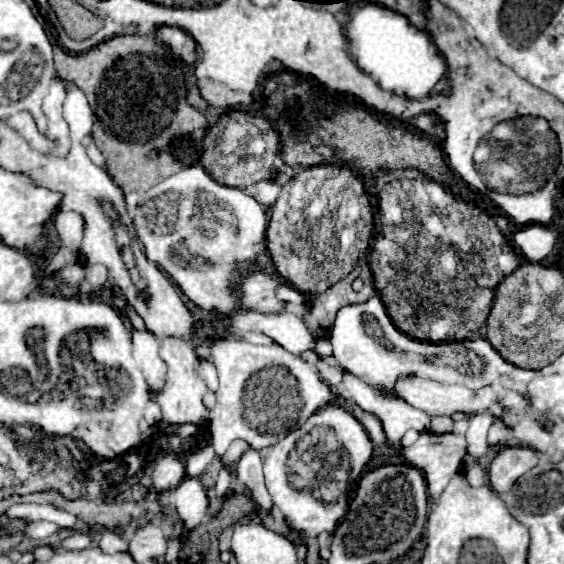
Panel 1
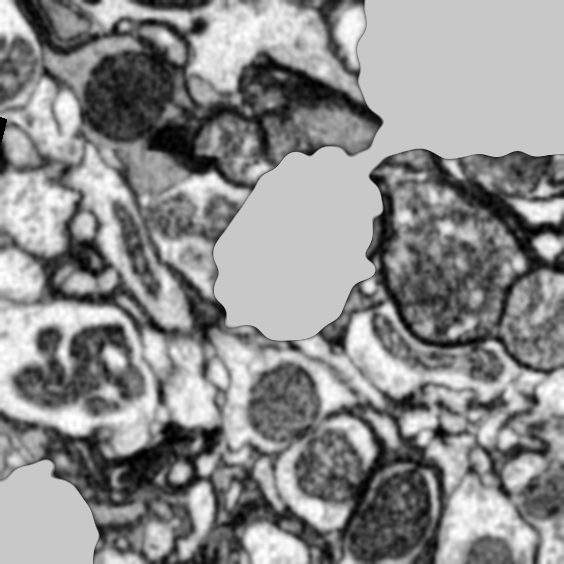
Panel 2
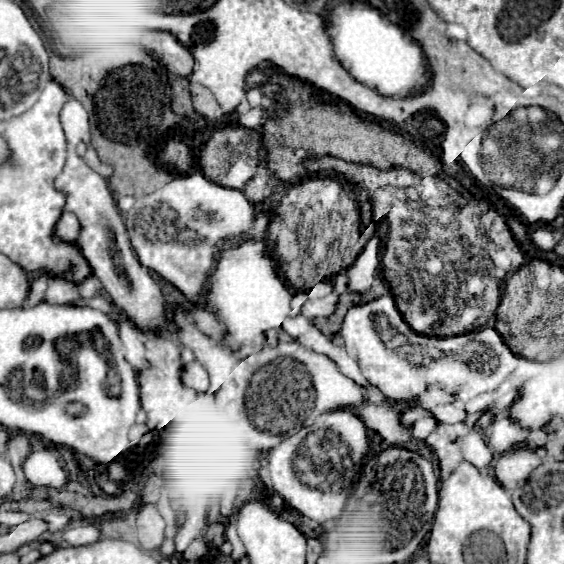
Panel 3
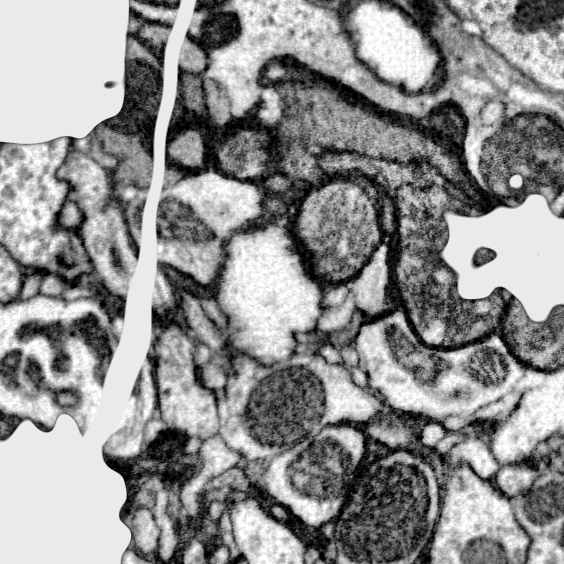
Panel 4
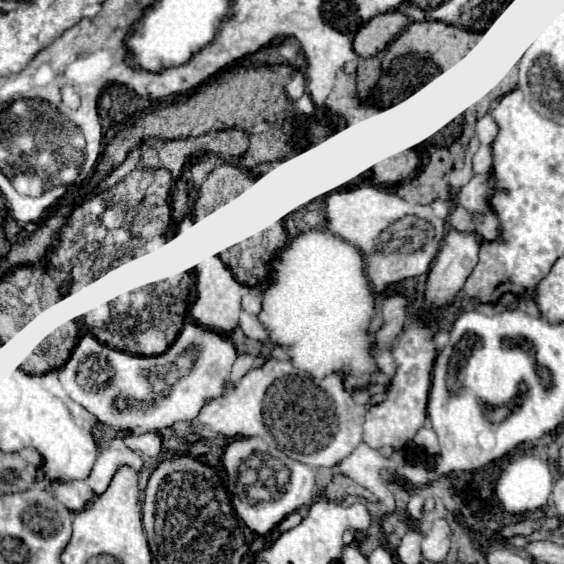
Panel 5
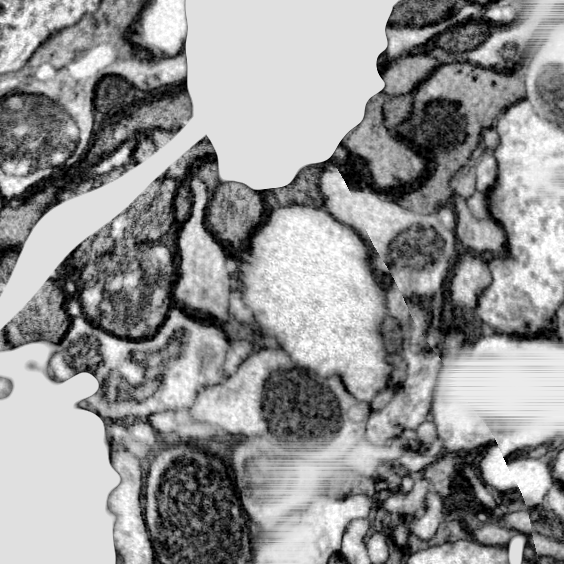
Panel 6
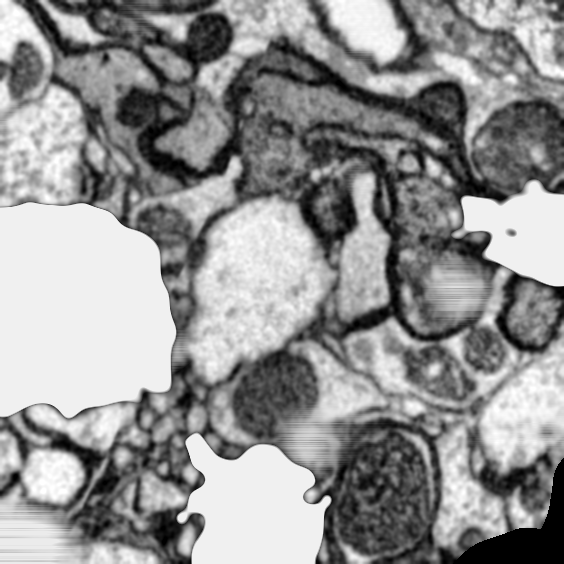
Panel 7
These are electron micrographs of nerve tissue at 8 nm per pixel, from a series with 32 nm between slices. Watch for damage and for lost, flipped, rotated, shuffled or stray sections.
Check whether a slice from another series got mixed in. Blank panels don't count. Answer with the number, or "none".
none

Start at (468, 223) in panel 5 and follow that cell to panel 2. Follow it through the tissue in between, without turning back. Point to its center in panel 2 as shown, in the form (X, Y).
(85, 226)

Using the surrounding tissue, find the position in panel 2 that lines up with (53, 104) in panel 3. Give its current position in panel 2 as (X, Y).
(48, 96)

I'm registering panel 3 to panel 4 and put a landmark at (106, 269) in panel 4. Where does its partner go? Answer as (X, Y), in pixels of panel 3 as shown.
(110, 278)

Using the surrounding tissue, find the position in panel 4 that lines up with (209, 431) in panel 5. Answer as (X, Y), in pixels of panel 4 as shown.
(377, 422)

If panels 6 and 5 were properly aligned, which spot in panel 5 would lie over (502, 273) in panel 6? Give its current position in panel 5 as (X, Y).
(488, 254)

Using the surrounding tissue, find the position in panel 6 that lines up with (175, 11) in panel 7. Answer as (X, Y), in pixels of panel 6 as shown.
(400, 24)

